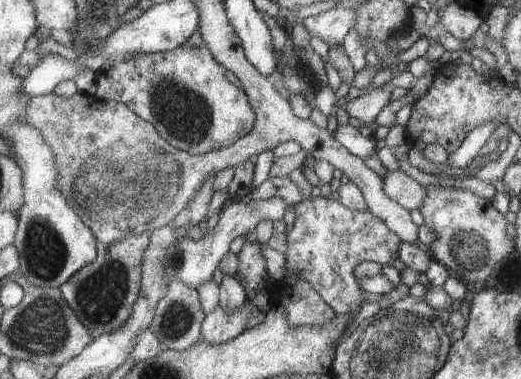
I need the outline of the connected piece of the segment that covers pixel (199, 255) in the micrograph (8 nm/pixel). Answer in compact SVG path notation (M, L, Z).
M279 197L269 200L252 200L249 203L233 201L233 203L220 214L217 225L211 231L207 231L199 241L185 237L171 245L167 249L167 259L165 259L165 275L169 279L169 284L173 279L183 281L189 288L199 288L213 279L215 269L220 268L220 264L231 251L231 243L235 237L244 237L255 233L255 227L261 221L271 220L271 222L283 220L285 211L289 205L285 199Z

